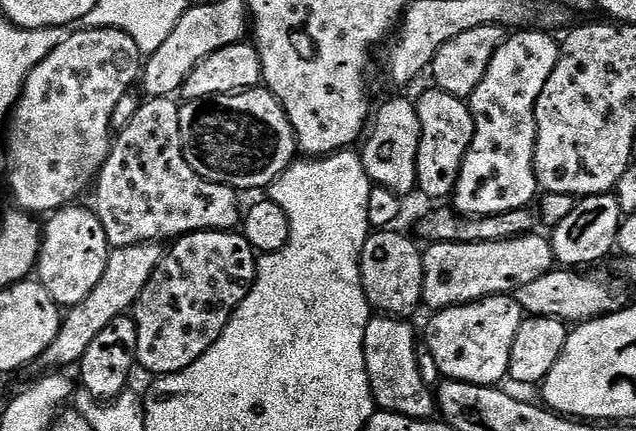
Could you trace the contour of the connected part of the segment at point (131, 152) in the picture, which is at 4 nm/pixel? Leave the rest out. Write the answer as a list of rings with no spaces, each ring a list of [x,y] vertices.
[[[173,97],[146,98],[130,123],[123,130],[116,132],[107,161],[95,180],[95,210],[107,233],[110,248],[140,243],[160,244],[161,239],[176,241],[181,236],[196,231],[231,231],[242,222],[243,203],[241,207],[240,201],[237,200],[238,192],[222,183],[212,183],[199,177],[199,173],[195,173],[195,169],[187,165],[187,157],[181,148],[182,104],[176,103],[177,101]]]

